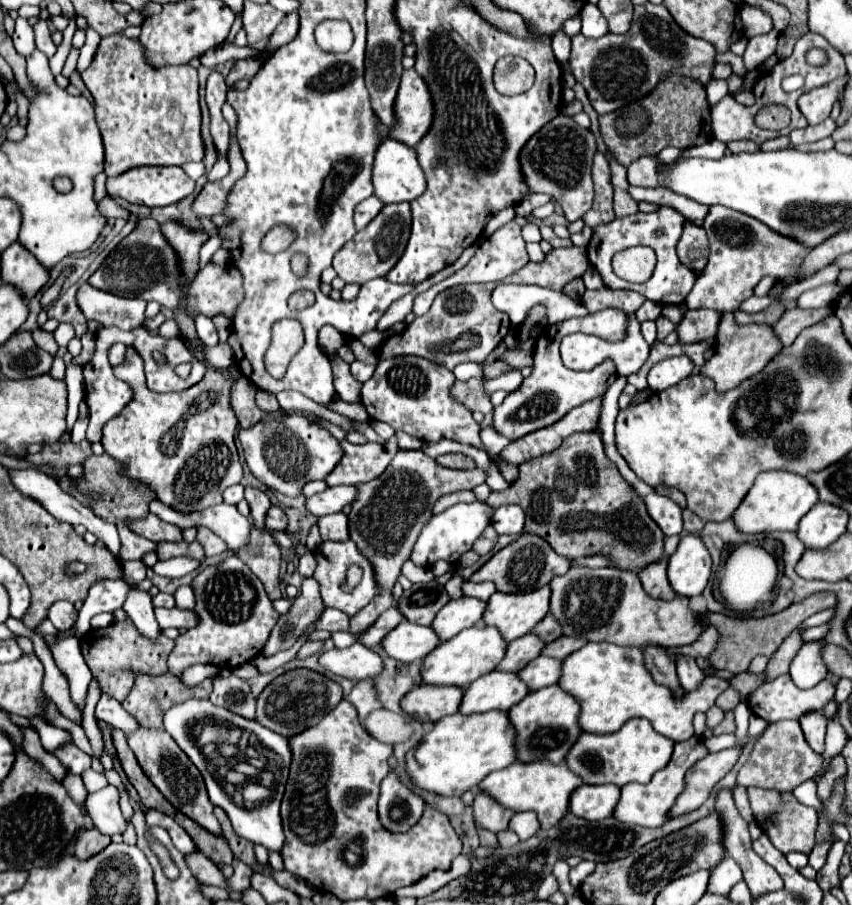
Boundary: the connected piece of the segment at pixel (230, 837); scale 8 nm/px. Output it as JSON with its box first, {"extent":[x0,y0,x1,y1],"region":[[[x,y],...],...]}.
{"extent":[215,807,257,867],"region":[[[215,807],[215,817],[217,817],[219,823],[221,823],[223,837],[229,841],[229,847],[231,847],[233,855],[239,857],[243,863],[247,863],[247,865],[251,865],[251,867],[257,867],[255,849],[253,849],[255,845],[249,843],[249,841],[245,841],[245,839],[241,839],[241,837],[233,831],[233,827],[231,827],[231,823],[229,823],[229,819],[227,819],[227,815],[225,815],[225,811],[221,811],[219,807]]]}

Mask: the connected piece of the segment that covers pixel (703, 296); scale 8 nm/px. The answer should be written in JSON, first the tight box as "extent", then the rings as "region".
{"extent":[685,205,811,313],"region":[[[719,205],[709,207],[703,229],[709,239],[709,261],[703,269],[703,277],[695,281],[691,293],[685,299],[689,309],[713,309],[719,313],[735,311],[739,303],[753,293],[753,287],[763,277],[771,275],[775,281],[797,277],[803,259],[811,251],[797,239],[771,231],[761,221]]]}

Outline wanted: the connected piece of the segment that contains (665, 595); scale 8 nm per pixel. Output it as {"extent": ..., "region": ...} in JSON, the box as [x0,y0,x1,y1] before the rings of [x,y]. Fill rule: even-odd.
{"extent":[639,557,677,601],"region":[[[663,557],[661,561],[657,561],[657,565],[645,567],[645,571],[639,573],[639,579],[643,583],[643,589],[649,593],[649,597],[671,601],[677,597],[677,593],[671,589],[665,569],[667,569],[667,559]]]}

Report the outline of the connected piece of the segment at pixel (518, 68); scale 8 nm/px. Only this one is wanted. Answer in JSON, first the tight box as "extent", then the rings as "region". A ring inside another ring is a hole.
{"extent":[493,55,535,95],"region":[[[513,55],[500,58],[494,68],[493,81],[503,95],[523,93],[533,85],[535,71],[525,59]]]}

